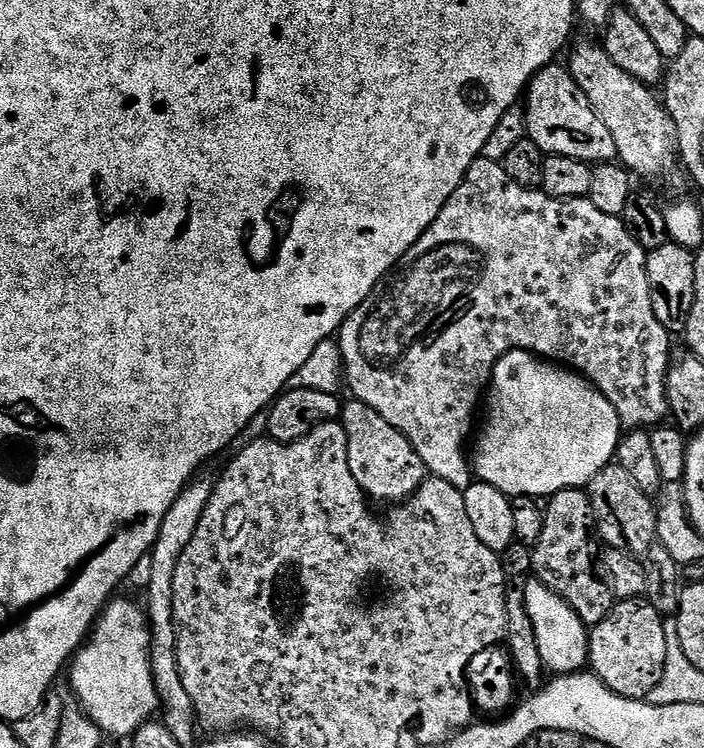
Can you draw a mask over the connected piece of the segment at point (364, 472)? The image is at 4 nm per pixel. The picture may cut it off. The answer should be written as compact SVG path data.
M355 398L349 401L340 409L339 423L346 430L350 474L354 474L354 482L358 482L369 501L377 500L387 506L403 504L420 489L426 478L426 469L422 458L418 458L418 450L414 450L408 437L394 430L394 426L390 426L378 410Z

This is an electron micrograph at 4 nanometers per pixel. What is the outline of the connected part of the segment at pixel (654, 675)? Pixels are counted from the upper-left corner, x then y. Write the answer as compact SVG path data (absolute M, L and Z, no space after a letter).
M645 598L613 603L602 622L591 625L588 634L588 662L593 676L614 694L627 700L647 701L666 670L664 616Z

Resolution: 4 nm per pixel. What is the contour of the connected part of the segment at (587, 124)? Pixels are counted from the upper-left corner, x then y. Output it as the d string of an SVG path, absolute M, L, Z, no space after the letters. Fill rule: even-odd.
M563 63L547 64L545 68L538 70L538 74L534 74L534 78L528 83L522 107L526 114L527 139L544 151L545 157L565 156L582 160L589 166L617 159L610 130L606 130L602 118L594 114L590 98L586 98L582 90L578 90L578 82L574 82Z

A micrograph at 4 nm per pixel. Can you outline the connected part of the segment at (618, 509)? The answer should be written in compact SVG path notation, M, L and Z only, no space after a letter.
M613 462L598 474L594 474L592 481L586 485L586 491L594 510L599 539L607 547L630 552L640 558L652 544L657 543L657 505L653 497L638 490L638 482L634 482L634 478L630 478L630 474L622 470L619 464Z

